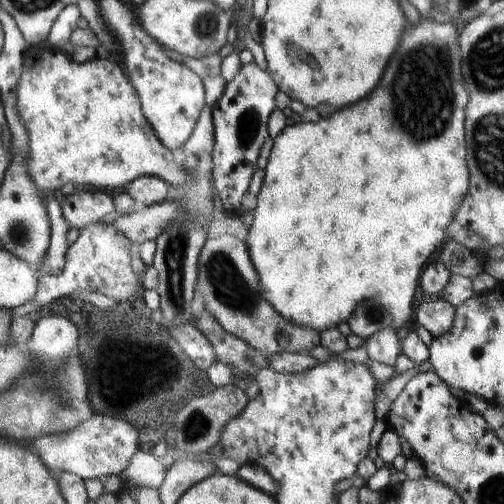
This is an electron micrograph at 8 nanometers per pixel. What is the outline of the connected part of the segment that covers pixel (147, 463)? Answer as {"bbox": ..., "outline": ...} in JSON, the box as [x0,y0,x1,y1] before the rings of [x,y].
{"bbox":[119,450,167,489],"outline":[[[138,450],[128,462],[128,466],[123,468],[119,478],[124,482],[123,489],[126,488],[126,480],[130,480],[136,487],[150,487],[159,489],[164,482],[167,469],[160,462],[159,458],[152,453]]]}

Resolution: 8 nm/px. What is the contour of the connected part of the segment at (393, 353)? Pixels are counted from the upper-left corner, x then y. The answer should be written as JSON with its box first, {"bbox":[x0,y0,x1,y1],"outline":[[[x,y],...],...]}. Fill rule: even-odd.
{"bbox":[364,327,401,367],"outline":[[[388,327],[364,340],[370,361],[394,367],[397,364],[401,343],[398,341],[396,330]]]}

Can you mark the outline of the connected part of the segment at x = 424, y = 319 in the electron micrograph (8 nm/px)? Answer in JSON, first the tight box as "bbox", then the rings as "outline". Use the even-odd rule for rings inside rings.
{"bbox":[416,296,455,338],"outline":[[[441,296],[438,298],[431,298],[430,302],[423,301],[418,306],[418,312],[416,312],[416,322],[419,326],[424,326],[433,338],[441,337],[444,333],[447,333],[452,328],[452,323],[455,317],[455,306],[452,306],[448,301],[445,301]]]}

